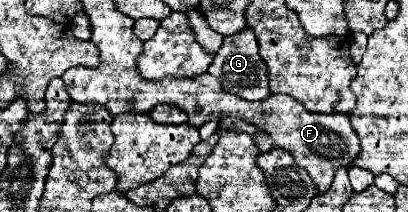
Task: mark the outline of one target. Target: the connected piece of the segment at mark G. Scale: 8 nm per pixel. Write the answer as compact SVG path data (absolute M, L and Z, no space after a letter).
M244 27L240 33L234 33L232 37L224 37L224 43L218 49L216 59L210 65L208 73L218 77L222 81L222 87L228 93L238 95L238 97L242 97L246 101L260 101L260 99L266 99L270 95L270 89L268 89L268 67L260 59L258 41L256 41L256 35L252 33L250 27Z

